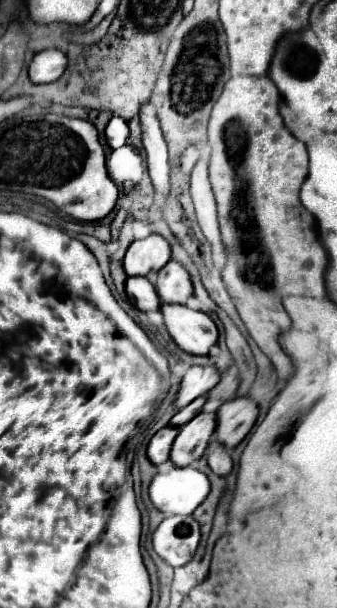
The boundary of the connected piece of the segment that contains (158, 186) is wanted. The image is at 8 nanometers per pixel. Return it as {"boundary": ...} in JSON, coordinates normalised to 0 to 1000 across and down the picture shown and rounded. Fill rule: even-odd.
{"boundary":[[[433,169],[415,176],[415,202],[421,202],[421,232],[439,252],[439,278],[469,321],[499,321],[504,311],[504,275],[499,275],[499,242],[475,212],[469,189]]]}

